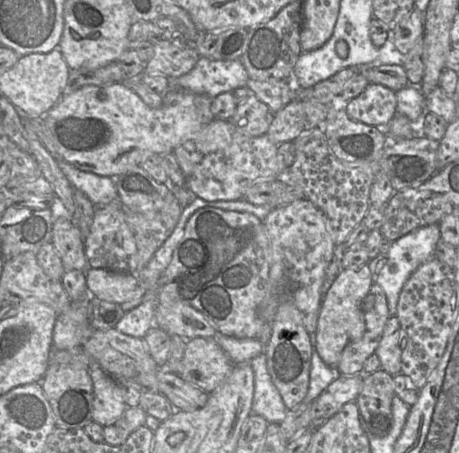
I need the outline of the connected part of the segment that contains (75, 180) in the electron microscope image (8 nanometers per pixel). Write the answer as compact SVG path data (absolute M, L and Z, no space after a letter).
M63 160L57 162L71 186L83 192L95 206L104 206L118 200L113 178L81 171Z

